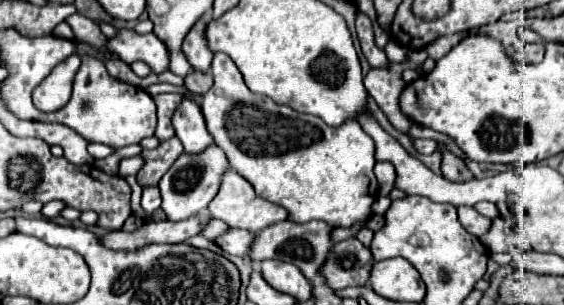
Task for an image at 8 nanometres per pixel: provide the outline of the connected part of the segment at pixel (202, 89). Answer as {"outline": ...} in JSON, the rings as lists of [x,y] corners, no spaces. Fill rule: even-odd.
{"outline":[[[191,71],[187,77],[185,77],[185,89],[189,93],[199,93],[199,95],[205,95],[209,89],[211,89],[211,73],[201,73],[201,71]]]}

